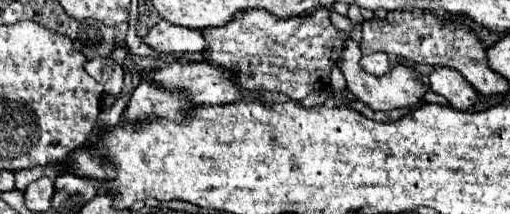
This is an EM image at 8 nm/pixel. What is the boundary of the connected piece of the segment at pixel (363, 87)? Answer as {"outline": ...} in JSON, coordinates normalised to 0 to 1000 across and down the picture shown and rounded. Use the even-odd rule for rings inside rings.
{"outline":[[[682,182],[676,206],[676,229],[669,276],[665,280],[665,318],[676,374],[680,374],[680,411],[692,430],[692,449],[700,467],[708,467],[712,486],[720,486],[724,505],[731,514],[775,514],[775,505],[810,505],[825,477],[829,439],[841,421],[837,393],[822,383],[810,346],[810,327],[802,308],[790,308],[790,299],[778,299],[775,318],[767,318],[755,355],[731,355],[731,346],[720,346],[708,308],[704,308],[704,215],[690,182]]]}

